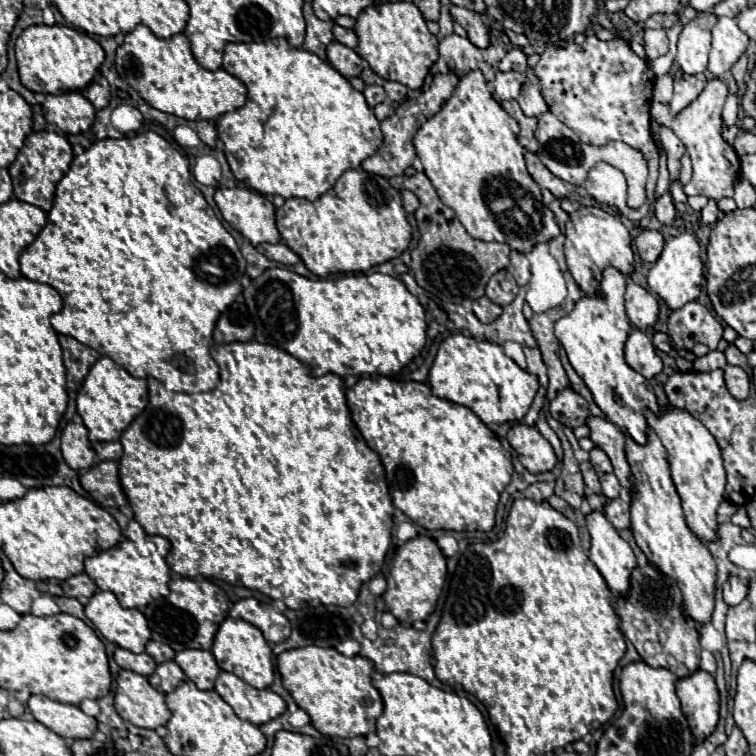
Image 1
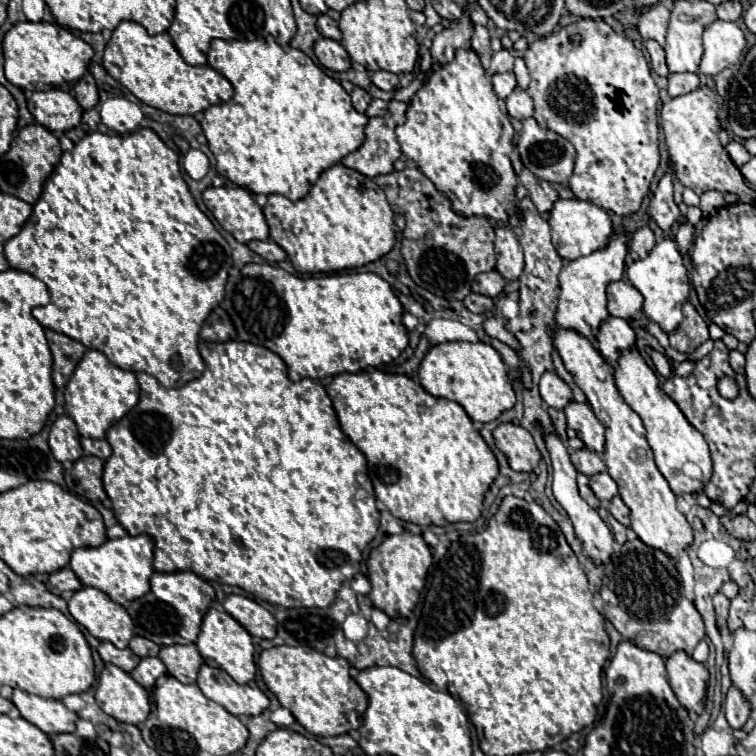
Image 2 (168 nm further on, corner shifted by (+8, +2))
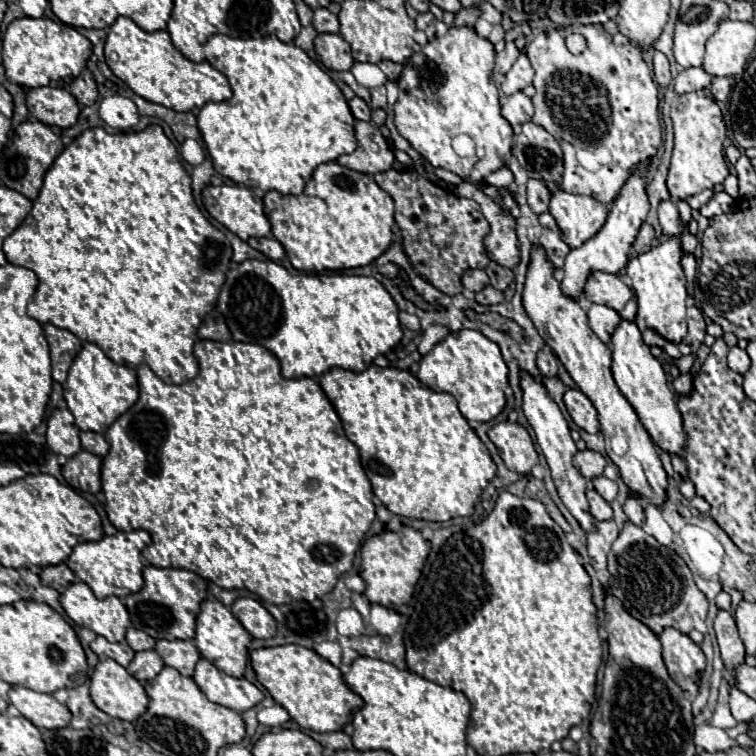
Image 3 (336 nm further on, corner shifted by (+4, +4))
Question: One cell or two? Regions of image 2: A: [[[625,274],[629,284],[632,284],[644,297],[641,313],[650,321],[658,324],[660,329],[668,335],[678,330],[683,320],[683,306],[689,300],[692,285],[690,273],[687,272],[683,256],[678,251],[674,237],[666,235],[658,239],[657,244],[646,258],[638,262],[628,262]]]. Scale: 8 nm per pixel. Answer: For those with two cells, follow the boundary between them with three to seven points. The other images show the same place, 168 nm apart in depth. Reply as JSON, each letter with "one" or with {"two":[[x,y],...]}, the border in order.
{"A":"one"}

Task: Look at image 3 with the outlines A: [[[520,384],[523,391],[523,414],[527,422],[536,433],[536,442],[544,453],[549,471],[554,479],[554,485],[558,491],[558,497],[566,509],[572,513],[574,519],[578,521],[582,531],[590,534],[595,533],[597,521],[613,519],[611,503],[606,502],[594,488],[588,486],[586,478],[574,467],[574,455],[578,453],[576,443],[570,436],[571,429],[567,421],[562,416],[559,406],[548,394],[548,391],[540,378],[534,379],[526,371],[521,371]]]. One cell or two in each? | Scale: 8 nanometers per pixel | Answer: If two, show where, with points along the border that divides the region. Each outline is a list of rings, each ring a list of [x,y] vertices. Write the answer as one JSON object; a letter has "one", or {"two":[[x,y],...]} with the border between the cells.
{"A":{"two":[[588,486],[584,492],[585,496],[589,511],[597,520]]}}

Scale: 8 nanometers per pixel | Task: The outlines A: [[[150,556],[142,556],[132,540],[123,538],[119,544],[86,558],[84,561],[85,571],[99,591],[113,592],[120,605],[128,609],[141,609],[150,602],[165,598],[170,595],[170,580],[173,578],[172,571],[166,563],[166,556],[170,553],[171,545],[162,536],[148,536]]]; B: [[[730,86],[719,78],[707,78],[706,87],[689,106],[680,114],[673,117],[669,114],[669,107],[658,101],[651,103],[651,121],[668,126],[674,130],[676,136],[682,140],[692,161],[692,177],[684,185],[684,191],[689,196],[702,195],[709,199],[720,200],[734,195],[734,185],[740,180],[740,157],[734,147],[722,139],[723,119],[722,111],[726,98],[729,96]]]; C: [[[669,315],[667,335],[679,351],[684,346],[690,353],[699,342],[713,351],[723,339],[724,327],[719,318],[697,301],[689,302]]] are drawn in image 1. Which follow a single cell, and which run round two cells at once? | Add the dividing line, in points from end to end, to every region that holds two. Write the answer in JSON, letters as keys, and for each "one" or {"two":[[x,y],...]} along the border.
{"A":"one","B":"one","C":"one"}

